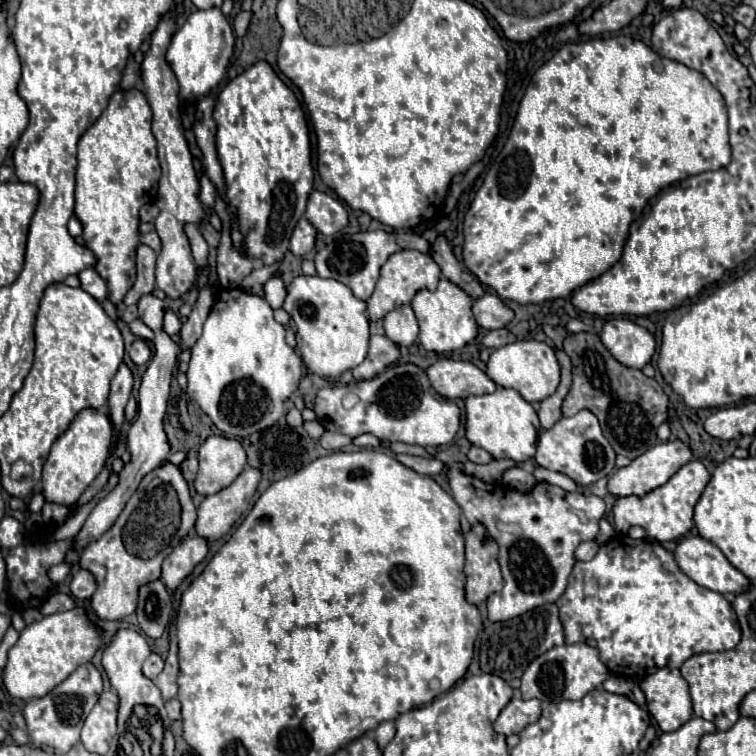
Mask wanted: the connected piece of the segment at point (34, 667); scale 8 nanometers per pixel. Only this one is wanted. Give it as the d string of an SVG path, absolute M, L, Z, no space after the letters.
M28 608L22 616L29 626L21 630L17 644L9 650L9 658L3 668L3 684L13 698L43 698L55 686L59 686L71 672L75 672L79 664L85 664L93 658L95 650L101 644L101 634L93 624L89 624L87 614L81 608L57 612L45 618L39 609Z

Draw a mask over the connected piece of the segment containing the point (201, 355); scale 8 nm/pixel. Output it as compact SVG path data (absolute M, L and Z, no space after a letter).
M221 290L203 324L203 334L191 348L187 370L187 396L213 420L229 438L245 438L273 426L285 414L285 400L297 390L303 376L301 356L287 346L285 328L275 322L273 308L259 296L243 290Z

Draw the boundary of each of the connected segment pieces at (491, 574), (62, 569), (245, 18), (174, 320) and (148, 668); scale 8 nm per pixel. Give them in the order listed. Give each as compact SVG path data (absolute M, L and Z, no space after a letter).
M477 524L465 534L465 596L473 606L481 606L493 592L503 588L501 570L497 564L497 544L485 542L485 526Z
M57 564L57 566L49 568L49 580L51 580L53 584L61 582L61 580L69 574L69 570L71 570L71 564Z
M241 10L235 20L233 20L233 30L237 36L243 36L247 32L247 26L249 26L249 20L251 20L251 10Z
M167 310L167 312L165 312L165 332L167 332L169 336L177 336L179 328L181 328L179 318L177 318L171 310Z
M151 654L151 656L145 660L145 664L143 664L143 674L145 674L149 680L155 680L155 678L161 674L161 670L163 670L163 660L161 660L161 656L157 656L157 654Z

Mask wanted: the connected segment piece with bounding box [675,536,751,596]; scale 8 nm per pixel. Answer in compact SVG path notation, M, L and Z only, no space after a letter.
M691 536L691 538L683 538L679 544L677 544L677 550L675 550L675 560L679 564L679 568L691 578L695 580L699 586L705 586L713 592L719 592L719 594L741 594L745 590L751 588L751 580L741 574L725 556L723 552L713 546L711 542L703 540L701 536Z

